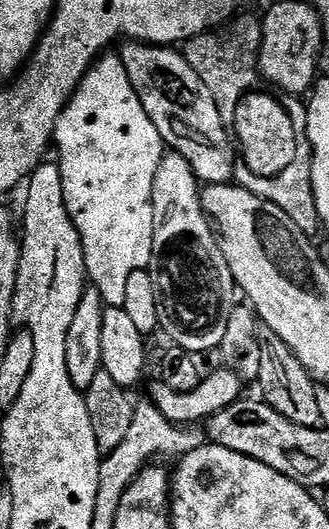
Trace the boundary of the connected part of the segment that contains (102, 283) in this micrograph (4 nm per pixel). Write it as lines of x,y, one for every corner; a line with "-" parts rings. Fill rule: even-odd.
104,54
92,64
91,70
84,75
82,82
76,87
76,93
69,100
56,123
56,135
54,148
60,151
58,163
62,170
62,190
66,198
66,210
74,222
74,226
80,235
82,250
84,251
84,270
91,287
100,291
101,301
110,308
122,308
126,302
126,286
130,274
143,272
152,267
152,251
154,250
154,206
152,205
152,191
154,190
154,176
158,174
158,166
166,154
166,145
158,134
158,126
150,122
150,114
142,106
134,86
130,82
130,74
126,74
126,66
122,66
119,55

